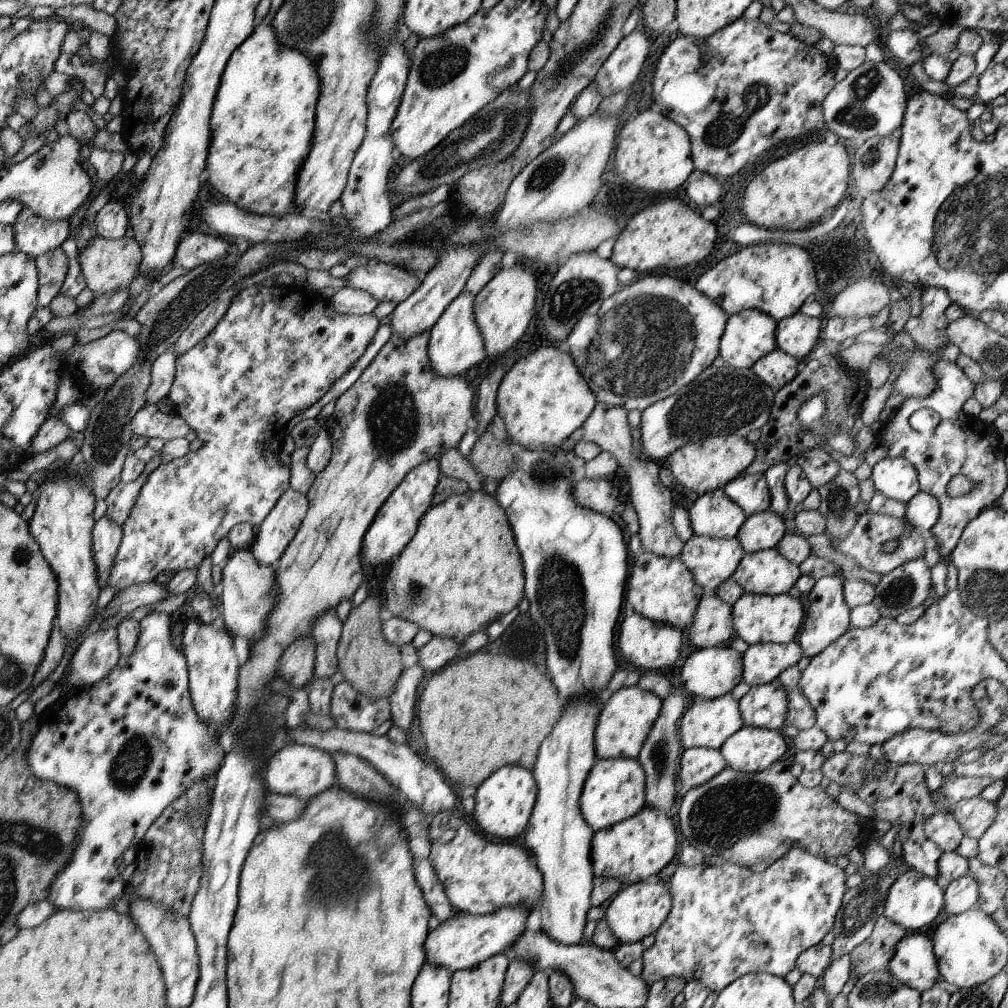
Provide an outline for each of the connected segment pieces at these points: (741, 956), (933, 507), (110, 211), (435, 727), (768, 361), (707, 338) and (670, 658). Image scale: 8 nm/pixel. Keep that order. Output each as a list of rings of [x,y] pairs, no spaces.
[[[794,846],[762,872],[754,872],[729,861],[720,861],[716,865],[704,862],[694,868],[679,864],[667,884],[672,898],[670,914],[655,932],[652,947],[645,950],[642,956],[642,980],[646,980],[648,985],[670,976],[686,983],[698,980],[709,991],[719,993],[738,977],[752,972],[785,977],[796,968],[798,956],[820,944],[832,930],[848,890],[847,879],[844,870],[834,860],[812,856],[800,846]]]
[[[920,490],[910,502],[906,502],[905,518],[918,530],[929,530],[940,516],[940,505],[937,498]]]
[[[118,197],[110,199],[96,214],[94,224],[97,234],[104,238],[122,238],[129,225],[129,217]]]
[[[475,652],[467,655],[461,655],[456,660],[447,664],[442,670],[433,673],[432,678],[426,688],[422,690],[420,698],[418,698],[418,722],[420,722],[420,731],[426,742],[426,754],[431,762],[442,771],[442,774],[451,784],[460,784],[460,786],[473,786],[478,788],[490,774],[495,770],[506,765],[521,764],[526,770],[533,770],[535,767],[538,751],[544,739],[554,730],[554,726],[558,724],[561,713],[563,712],[564,700],[560,698],[556,686],[552,684],[552,680],[546,674],[540,674],[538,668],[530,662],[522,662],[522,660],[514,660],[510,656],[498,656],[498,654],[488,654],[488,652]]]
[[[774,349],[752,366],[752,370],[761,381],[766,382],[776,392],[792,382],[800,371],[802,363],[782,349]]]
[[[652,274],[624,286],[610,298],[606,298],[596,314],[600,324],[595,341],[582,354],[572,352],[574,364],[597,402],[625,408],[628,413],[631,410],[644,412],[655,402],[672,396],[683,386],[690,384],[712,365],[719,355],[720,339],[728,322],[728,315],[724,310],[706,294],[700,294],[695,286],[668,275]]]
[[[632,613],[620,626],[618,648],[624,662],[642,670],[660,671],[671,668],[682,648],[682,633],[670,624],[656,623],[638,613]]]

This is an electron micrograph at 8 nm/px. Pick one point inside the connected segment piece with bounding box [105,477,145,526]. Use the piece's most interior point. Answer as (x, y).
(121, 499)

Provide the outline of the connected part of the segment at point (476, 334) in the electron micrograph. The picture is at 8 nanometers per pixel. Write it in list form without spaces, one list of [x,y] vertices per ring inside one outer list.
[[[470,292],[460,293],[450,302],[450,306],[444,310],[438,322],[431,328],[428,358],[430,358],[432,370],[442,378],[451,376],[462,378],[474,364],[478,364],[480,360],[486,358],[484,338],[474,320],[474,298],[475,296],[472,296]]]

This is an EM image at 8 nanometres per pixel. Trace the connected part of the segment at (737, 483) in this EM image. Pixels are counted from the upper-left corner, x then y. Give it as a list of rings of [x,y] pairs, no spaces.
[[[742,474],[723,488],[726,496],[736,502],[746,516],[769,510],[771,494],[764,474]]]

